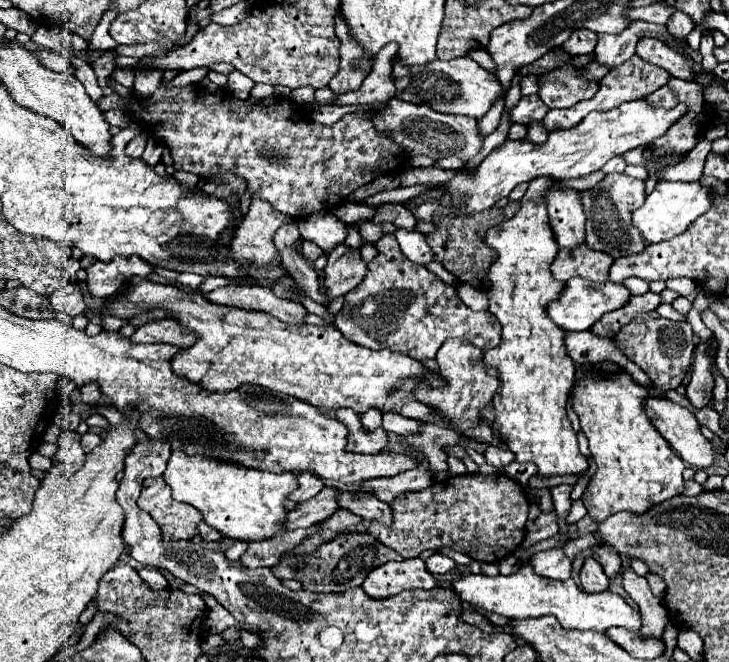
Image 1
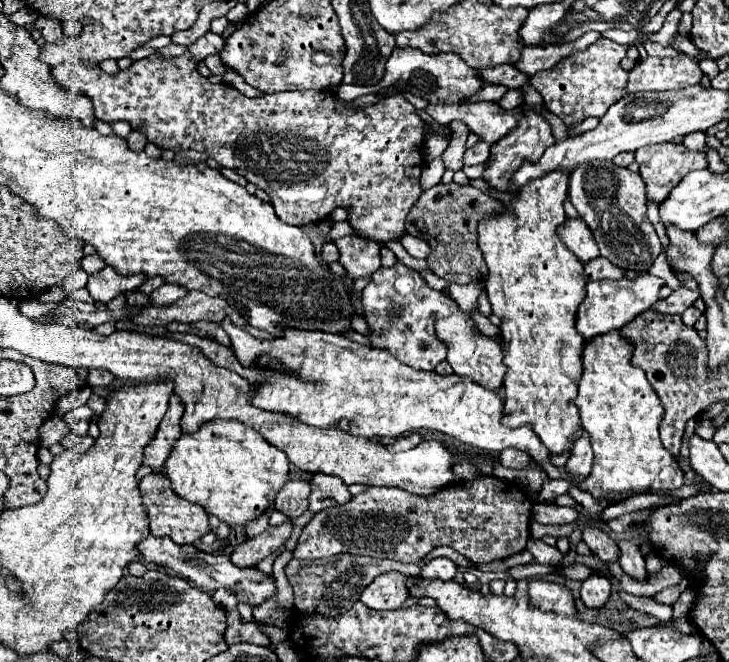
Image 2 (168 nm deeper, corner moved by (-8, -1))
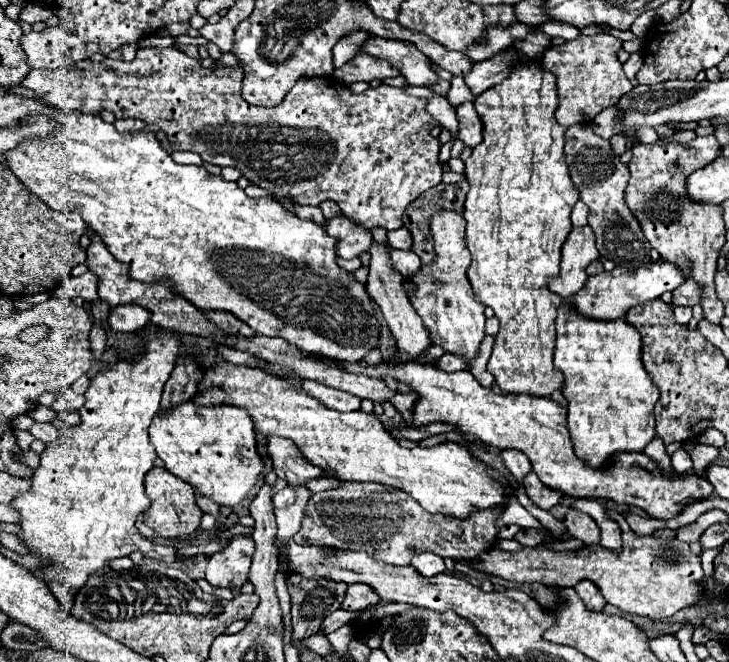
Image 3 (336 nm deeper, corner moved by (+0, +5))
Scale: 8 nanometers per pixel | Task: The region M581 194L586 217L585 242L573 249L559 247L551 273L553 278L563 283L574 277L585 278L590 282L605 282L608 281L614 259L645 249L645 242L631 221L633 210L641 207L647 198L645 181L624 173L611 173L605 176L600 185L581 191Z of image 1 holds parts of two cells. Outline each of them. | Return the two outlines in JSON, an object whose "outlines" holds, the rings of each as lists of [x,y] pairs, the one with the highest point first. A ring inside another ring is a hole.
{"outlines":[[[[611,173],[605,176],[600,185],[581,191],[581,194],[586,217],[585,244],[589,248],[610,254],[613,259],[640,253],[645,249],[645,242],[631,221],[633,210],[641,207],[647,198],[645,181],[624,173]]],[[[582,242],[573,249],[559,247],[551,273],[553,278],[563,283],[574,277],[585,278],[590,282],[605,282],[608,281],[613,261],[610,254],[592,250]]]]}

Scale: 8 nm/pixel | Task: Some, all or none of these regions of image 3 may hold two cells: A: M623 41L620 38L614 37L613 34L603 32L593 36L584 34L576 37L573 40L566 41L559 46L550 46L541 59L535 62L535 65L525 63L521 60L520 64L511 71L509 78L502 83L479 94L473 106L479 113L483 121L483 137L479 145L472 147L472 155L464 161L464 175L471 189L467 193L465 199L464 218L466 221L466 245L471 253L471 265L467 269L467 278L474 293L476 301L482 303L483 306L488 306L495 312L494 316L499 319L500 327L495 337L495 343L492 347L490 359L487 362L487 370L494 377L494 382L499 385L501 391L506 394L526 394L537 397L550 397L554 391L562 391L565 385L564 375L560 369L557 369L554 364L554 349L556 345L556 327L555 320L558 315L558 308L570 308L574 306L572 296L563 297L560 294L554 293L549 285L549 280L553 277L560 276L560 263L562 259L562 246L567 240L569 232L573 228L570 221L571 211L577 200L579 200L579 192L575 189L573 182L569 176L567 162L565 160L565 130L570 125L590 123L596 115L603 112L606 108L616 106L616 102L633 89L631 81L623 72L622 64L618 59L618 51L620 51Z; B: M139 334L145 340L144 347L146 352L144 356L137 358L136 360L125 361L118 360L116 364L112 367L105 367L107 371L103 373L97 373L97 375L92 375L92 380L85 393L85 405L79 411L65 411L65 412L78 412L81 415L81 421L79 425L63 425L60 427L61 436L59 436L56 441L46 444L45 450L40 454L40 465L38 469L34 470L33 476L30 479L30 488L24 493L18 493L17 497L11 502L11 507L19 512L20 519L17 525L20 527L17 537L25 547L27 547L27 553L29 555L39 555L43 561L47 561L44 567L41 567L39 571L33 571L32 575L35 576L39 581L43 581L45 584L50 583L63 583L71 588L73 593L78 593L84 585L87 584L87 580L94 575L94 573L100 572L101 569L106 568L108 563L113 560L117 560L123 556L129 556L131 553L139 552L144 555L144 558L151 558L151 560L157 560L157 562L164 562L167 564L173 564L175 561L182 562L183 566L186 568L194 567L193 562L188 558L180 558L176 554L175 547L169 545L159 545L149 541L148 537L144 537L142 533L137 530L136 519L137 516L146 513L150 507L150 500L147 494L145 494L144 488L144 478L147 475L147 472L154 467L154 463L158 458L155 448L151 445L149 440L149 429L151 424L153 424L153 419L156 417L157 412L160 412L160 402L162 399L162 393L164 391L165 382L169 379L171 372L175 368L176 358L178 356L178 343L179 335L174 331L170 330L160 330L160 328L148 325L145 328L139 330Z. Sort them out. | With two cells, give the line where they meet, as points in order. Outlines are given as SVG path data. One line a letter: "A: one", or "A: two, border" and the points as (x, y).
A: two, border (538, 62), (555, 77), (558, 104), (554, 110), (554, 119), (566, 127)
B: one

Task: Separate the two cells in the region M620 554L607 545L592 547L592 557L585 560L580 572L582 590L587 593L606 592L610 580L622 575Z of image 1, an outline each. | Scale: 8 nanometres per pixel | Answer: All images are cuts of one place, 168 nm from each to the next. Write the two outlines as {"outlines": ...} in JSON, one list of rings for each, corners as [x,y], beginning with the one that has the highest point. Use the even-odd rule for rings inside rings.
{"outlines":[[[[595,545],[592,547],[592,558],[601,564],[605,575],[610,580],[622,575],[622,560],[620,554],[615,552],[614,548],[607,545]]],[[[592,557],[585,560],[580,577],[580,588],[584,592],[599,593],[606,592],[609,589],[610,579],[605,575],[601,564]]]]}

